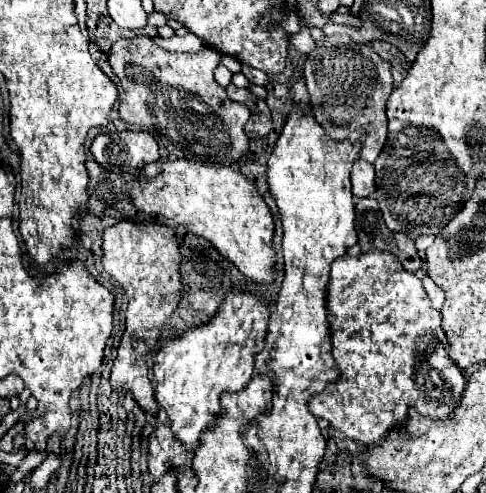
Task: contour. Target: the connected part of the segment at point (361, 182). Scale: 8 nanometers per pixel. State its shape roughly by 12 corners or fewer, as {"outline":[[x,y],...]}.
{"outline":[[365,159],[351,169],[355,197],[375,191],[375,171]]}

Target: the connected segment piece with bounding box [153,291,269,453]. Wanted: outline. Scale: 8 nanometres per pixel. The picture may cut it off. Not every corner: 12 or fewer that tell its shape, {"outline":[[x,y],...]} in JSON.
{"outline":[[231,291],[153,357],[155,399],[187,451],[243,391],[267,303]]}

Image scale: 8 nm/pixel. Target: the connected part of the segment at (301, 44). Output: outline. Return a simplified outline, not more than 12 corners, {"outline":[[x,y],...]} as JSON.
{"outline":[[301,24],[301,31],[287,35],[289,47],[309,53],[315,45],[309,28]]}

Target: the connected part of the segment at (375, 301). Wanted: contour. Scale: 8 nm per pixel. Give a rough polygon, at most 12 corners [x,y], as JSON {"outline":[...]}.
{"outline":[[387,251],[331,265],[339,379],[309,411],[361,445],[465,391],[441,313]]}

